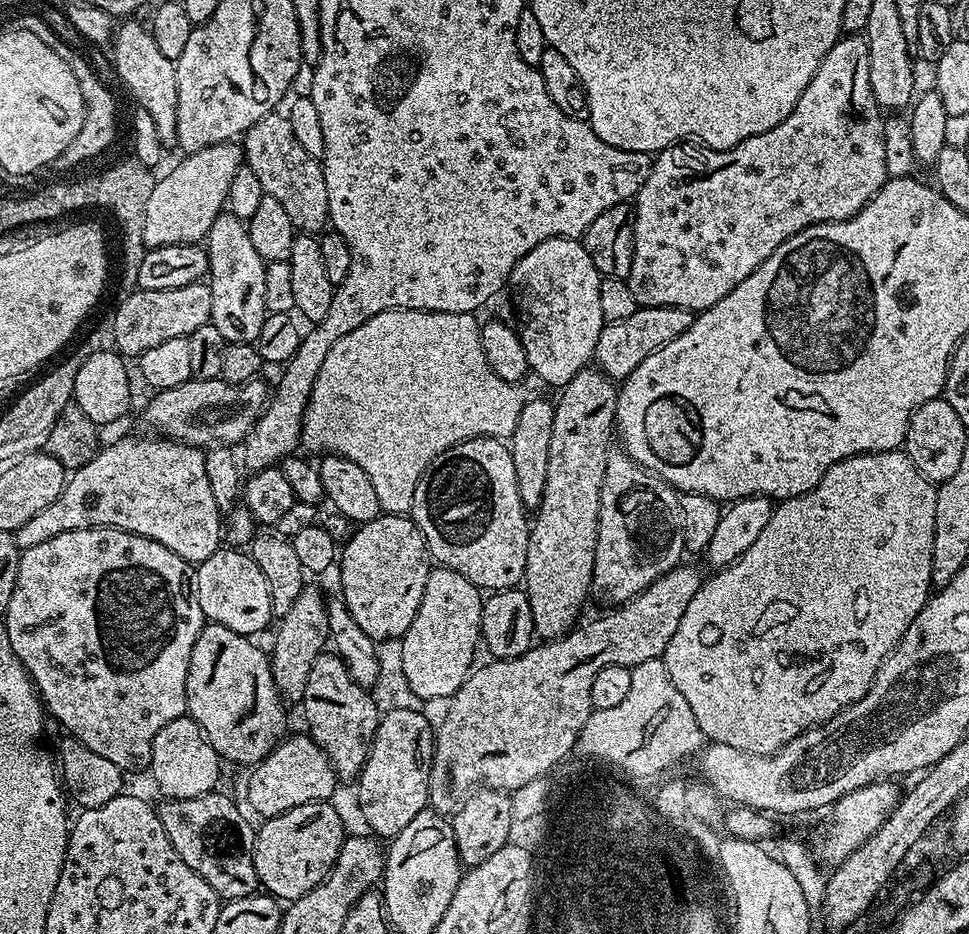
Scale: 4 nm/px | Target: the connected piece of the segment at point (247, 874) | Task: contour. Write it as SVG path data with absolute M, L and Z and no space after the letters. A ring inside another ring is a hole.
M220 790L189 800L165 799L163 803L159 805L158 811L162 827L166 830L166 838L170 838L174 850L182 854L182 862L206 878L206 882L210 882L221 901L257 895L260 879L254 870L252 857L256 828L244 817L243 807L240 809L230 797L223 796Z

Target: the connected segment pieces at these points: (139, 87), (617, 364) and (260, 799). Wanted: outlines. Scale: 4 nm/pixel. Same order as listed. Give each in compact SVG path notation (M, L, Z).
M124 22L124 24L115 29L114 39L110 44L110 55L116 63L116 72L120 76L121 85L130 95L136 99L136 108L139 111L150 114L150 119L154 121L154 126L158 129L158 138L160 143L165 146L176 144L176 131L178 130L178 78L176 77L176 65L170 58L166 58L166 54L162 54L162 50L158 50L158 46L154 43L151 31L147 27L144 28L140 24L128 24L132 22Z
M654 306L646 308L637 307L630 318L622 318L622 322L610 322L605 324L601 330L598 342L595 346L593 361L600 371L613 382L622 382L654 350L658 350L666 342L678 338L682 330L686 330L692 325L693 313L685 308L675 308L674 306Z
M307 734L285 735L272 753L249 772L252 773L248 776L247 807L252 807L260 818L286 814L286 810L294 810L294 806L306 806L310 802L331 801L338 785L330 758L326 758L318 742L314 742Z

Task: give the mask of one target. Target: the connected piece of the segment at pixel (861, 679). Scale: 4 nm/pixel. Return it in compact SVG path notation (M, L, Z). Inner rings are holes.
M903 451L866 452L862 456L848 456L839 460L810 490L801 496L779 501L773 507L766 530L758 534L754 546L742 553L729 568L719 569L712 577L700 585L698 594L690 598L682 622L670 638L662 657L670 682L678 686L678 694L686 698L698 726L709 741L734 746L734 750L746 750L750 754L770 756L786 742L790 742L807 728L825 724L831 716L838 714L846 706L858 702L870 690L874 674L882 666L884 659L898 646L902 634L922 611L933 591L932 551L934 550L934 506L936 505L937 485L918 471L914 462Z

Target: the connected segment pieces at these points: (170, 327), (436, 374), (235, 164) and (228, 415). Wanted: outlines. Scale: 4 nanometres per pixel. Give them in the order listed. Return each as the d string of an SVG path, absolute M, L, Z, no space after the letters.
M199 282L177 289L132 290L116 308L116 317L110 320L115 340L115 351L125 358L138 358L146 350L167 342L169 338L188 337L198 326L209 323L212 291L207 283Z
M395 308L386 310L382 314L374 314L370 322L362 322L358 330L350 330L343 338L334 342L330 354L326 354L326 362L322 362L322 370L318 378L314 378L314 390L310 394L308 409L304 412L304 425L300 431L301 445L309 453L335 454L350 458L350 462L358 462L362 470L370 478L374 490L378 494L378 502L385 513L393 516L402 516L412 511L414 502L414 486L422 478L422 474L448 448L454 447L458 442L469 440L475 436L495 436L497 438L511 437L514 426L518 426L518 414L522 414L522 406L530 402L532 397L541 391L542 383L539 377L529 374L519 384L502 382L494 370L490 370L490 362L486 362L486 354L482 350L479 319L471 312L419 312L413 308Z
M239 143L215 144L197 152L187 153L168 173L157 179L154 190L150 190L150 202L146 202L144 243L149 249L166 247L171 244L200 244L214 226L214 218L225 211L228 191L234 174L242 167L242 148Z
M263 379L249 380L246 384L228 384L219 380L187 380L182 386L161 388L156 396L144 408L144 420L153 428L155 435L182 444L190 444L193 448L207 450L213 446L236 446L248 435L256 425L257 418L270 399L270 388L263 384Z

